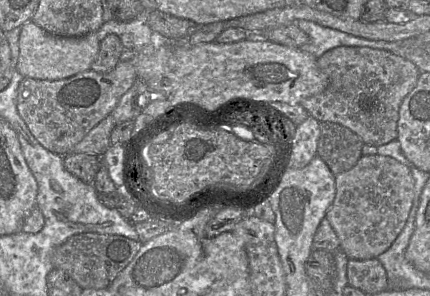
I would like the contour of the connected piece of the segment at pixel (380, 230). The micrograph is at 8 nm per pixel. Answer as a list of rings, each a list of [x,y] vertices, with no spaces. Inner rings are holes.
[[[361,156],[350,170],[335,175],[336,193],[326,218],[348,259],[367,260],[385,252],[403,230],[414,198],[410,169],[392,157]]]

